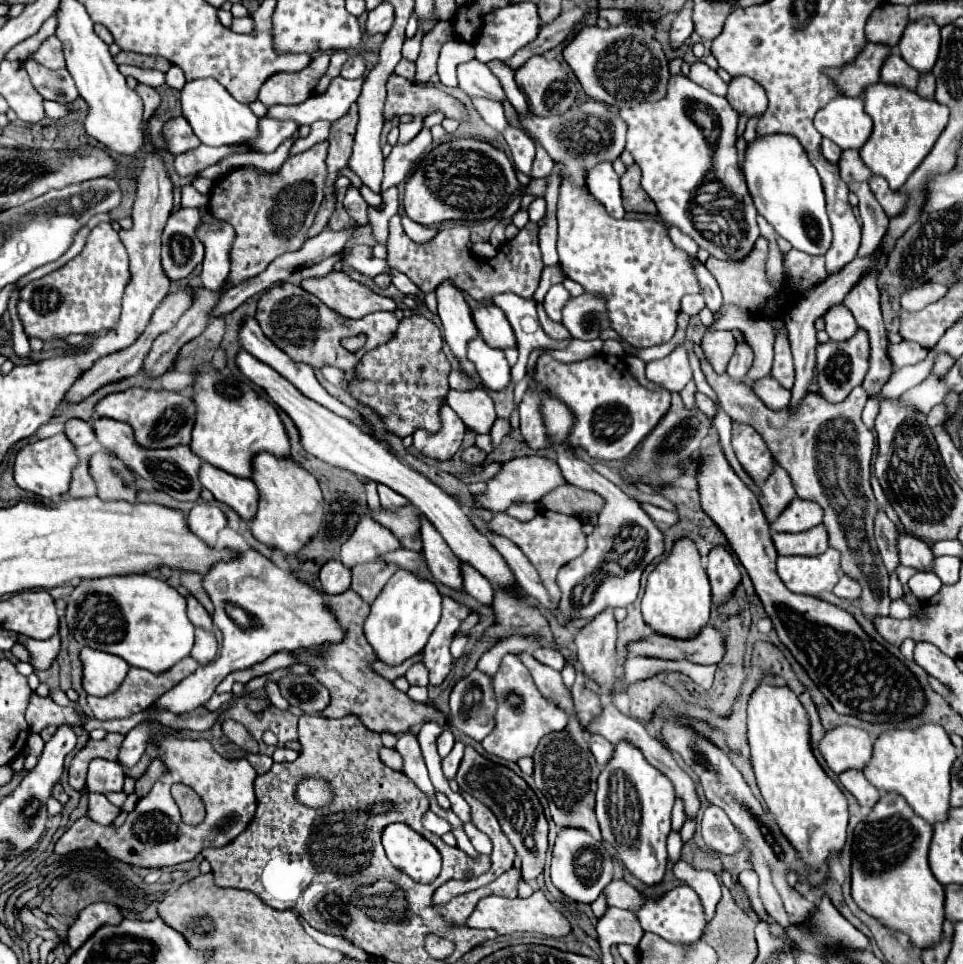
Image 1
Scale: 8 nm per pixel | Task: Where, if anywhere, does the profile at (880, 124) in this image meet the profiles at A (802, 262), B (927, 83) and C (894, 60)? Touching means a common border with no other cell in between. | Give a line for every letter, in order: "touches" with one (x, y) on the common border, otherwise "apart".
A: apart
B: touches (923, 97)
C: touches (898, 84)

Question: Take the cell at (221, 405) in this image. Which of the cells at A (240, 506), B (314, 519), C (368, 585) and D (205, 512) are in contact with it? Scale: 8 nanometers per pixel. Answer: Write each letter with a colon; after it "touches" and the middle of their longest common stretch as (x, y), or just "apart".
A: touches (226, 471)
B: touches (269, 453)
C: apart
D: apart

